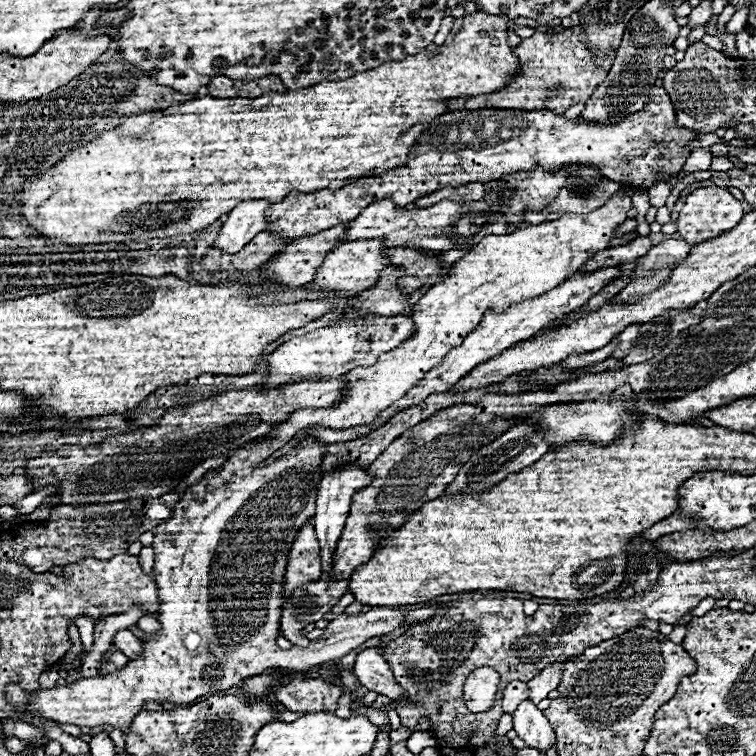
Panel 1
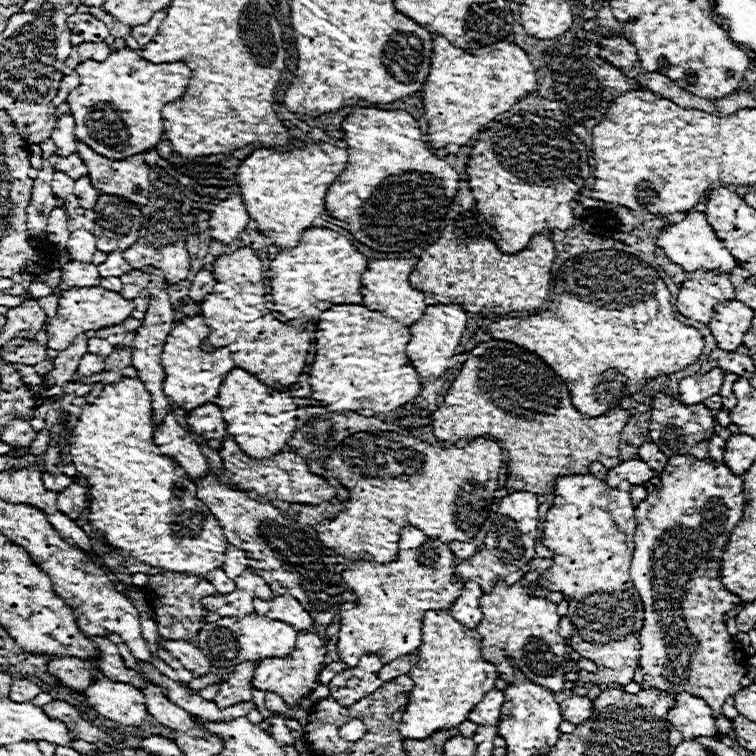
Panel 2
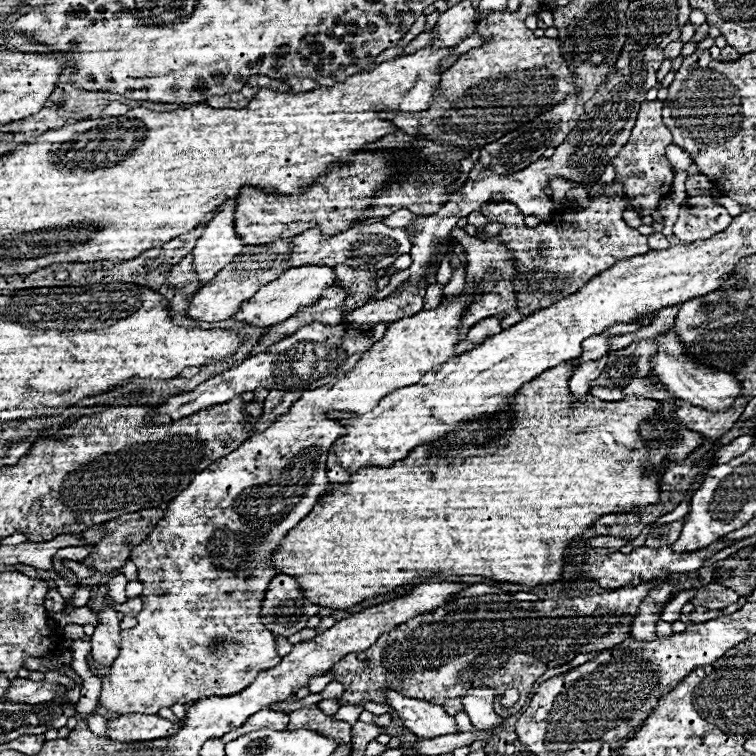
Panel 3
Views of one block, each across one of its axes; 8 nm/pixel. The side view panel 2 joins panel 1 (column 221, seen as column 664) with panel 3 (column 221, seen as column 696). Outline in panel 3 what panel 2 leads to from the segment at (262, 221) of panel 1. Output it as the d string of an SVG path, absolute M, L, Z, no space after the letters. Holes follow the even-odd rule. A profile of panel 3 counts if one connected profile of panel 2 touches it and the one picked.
M234 208L218 212L206 226L192 250L194 272L198 282L212 280L242 250L242 242L234 232Z

